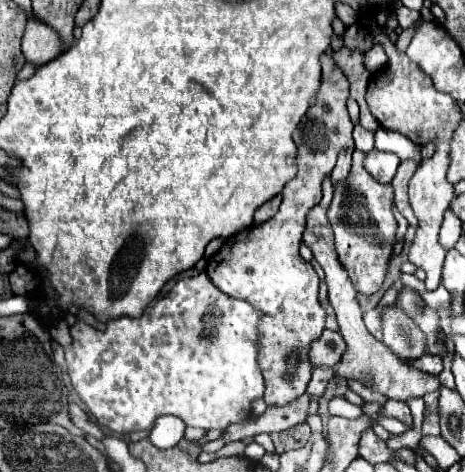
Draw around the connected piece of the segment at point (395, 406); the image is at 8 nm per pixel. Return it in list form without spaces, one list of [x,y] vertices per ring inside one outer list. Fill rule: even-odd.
[[[388,399],[382,407],[382,414],[387,417],[396,418],[403,423],[406,423],[410,428],[413,426],[411,411],[408,405],[406,403],[402,403],[402,401]]]

